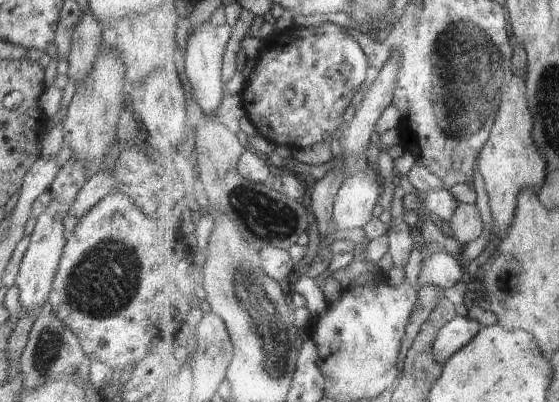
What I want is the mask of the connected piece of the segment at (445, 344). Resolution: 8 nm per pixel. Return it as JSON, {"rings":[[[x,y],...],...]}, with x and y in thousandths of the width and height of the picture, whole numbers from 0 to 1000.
{"rings":[[[818,786],[789,818],[787,833],[782,838],[776,871],[782,898],[800,903],[850,846],[864,818],[860,799],[843,794],[839,786]]]}

